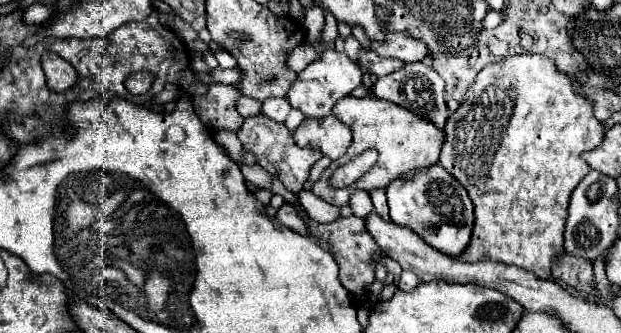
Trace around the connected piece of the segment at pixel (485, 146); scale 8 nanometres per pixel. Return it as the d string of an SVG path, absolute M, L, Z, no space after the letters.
M516 55L516 57L506 57L494 65L488 65L486 69L482 69L476 77L476 81L470 85L470 89L466 91L466 97L460 105L458 111L454 111L444 127L444 135L446 141L442 145L442 155L440 155L440 165L452 173L468 191L472 203L474 203L474 235L470 239L470 245L466 249L466 253L462 253L462 257L454 257L458 261L466 261L466 263L476 263L476 261L498 261L498 263L506 263L506 265L518 265L524 267L526 271L536 273L538 279L550 279L550 271L552 271L552 263L558 261L558 257L564 253L564 223L566 223L566 213L568 213L568 201L572 191L576 189L576 185L582 181L582 177L588 175L590 167L586 163L578 163L578 157L588 151L594 149L596 145L602 143L604 139L604 127L602 123L594 117L592 113L592 101L580 97L574 93L574 81L568 75L562 75L560 71L554 69L554 63L544 57L544 55Z

